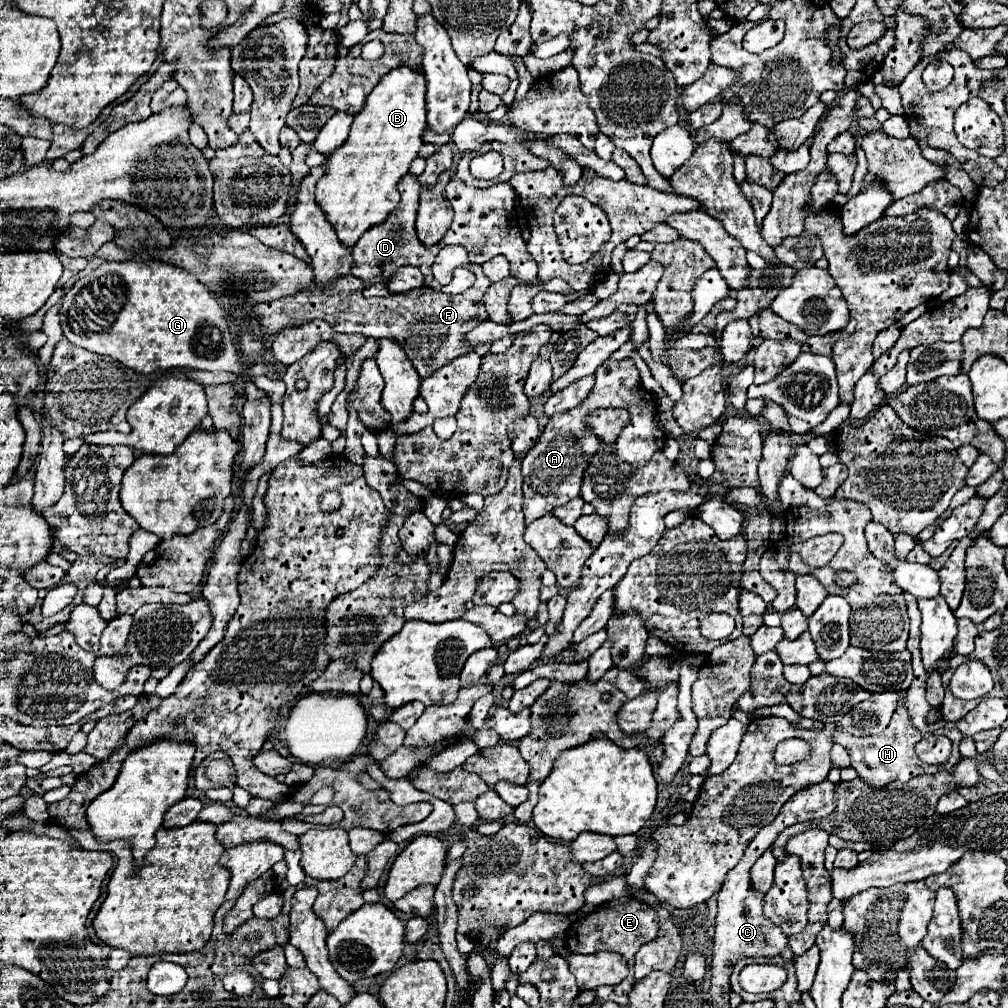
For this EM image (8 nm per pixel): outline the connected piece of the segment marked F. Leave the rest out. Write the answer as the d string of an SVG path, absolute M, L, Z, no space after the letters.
M476 266L476 282L464 294L444 294L436 292L434 288L420 286L404 294L366 298L362 294L362 282L356 276L344 276L328 286L310 284L302 292L286 296L284 300L256 304L252 312L260 318L264 334L276 334L288 324L304 324L308 320L322 318L332 324L336 332L358 332L364 336L394 340L404 348L408 360L424 378L428 376L428 372L434 372L436 368L448 364L460 354L474 350L464 348L464 332L470 332L480 320L486 320L482 296L488 286L490 278L482 272L482 266Z

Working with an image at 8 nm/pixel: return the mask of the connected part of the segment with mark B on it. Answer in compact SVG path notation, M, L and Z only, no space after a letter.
M400 64L370 92L362 112L354 116L348 140L330 154L326 174L316 184L316 202L344 244L354 246L370 226L384 222L396 208L398 182L418 156L426 130L426 76L420 68Z

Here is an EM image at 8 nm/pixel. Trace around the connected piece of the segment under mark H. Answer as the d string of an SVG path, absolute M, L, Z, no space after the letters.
M900 690L898 694L900 694L900 700L896 706L896 712L884 732L872 736L862 736L862 738L850 736L846 732L834 734L834 742L842 744L848 750L850 762L856 768L860 780L864 780L868 786L874 786L874 788L882 788L882 786L896 782L896 780L908 782L908 780L922 776L922 774L936 774L938 770L946 770L944 766L928 766L928 764L920 762L918 756L914 754L914 744L922 738L922 734L918 732L918 728L910 720L910 714L906 708L906 690Z

